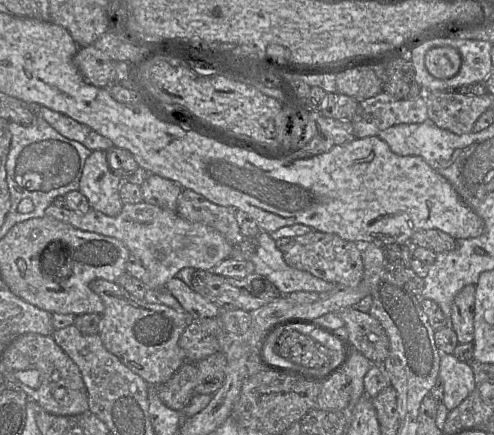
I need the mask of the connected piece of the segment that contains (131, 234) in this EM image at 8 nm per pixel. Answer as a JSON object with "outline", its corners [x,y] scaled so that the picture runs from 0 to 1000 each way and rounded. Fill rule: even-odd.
{"outline":[[[291,462],[275,469],[249,469],[245,487],[223,499],[200,485],[182,480],[176,490],[152,487],[138,478],[115,480],[99,474],[91,497],[178,533],[221,543],[245,554],[279,593],[302,630],[302,683],[308,669],[334,662],[336,651],[352,639],[370,616],[389,614],[399,621],[427,621],[447,600],[470,589],[468,563],[447,536],[401,510],[385,510],[344,485]],[[435,568],[437,586],[421,584],[421,570]]]}

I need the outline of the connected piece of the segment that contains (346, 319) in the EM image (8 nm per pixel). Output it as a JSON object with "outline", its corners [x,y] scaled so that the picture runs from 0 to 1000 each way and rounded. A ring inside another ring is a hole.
{"outline":[[[717,706],[684,717],[704,761],[704,793],[733,811],[757,837],[775,837],[789,809],[785,770],[769,740],[749,720]]]}

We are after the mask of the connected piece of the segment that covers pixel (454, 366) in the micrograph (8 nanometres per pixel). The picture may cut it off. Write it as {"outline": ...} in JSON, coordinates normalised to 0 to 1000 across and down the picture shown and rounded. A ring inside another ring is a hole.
{"outline":[[[889,805],[889,869],[899,885],[897,929],[911,945],[923,938],[962,894],[955,846],[947,832]]]}

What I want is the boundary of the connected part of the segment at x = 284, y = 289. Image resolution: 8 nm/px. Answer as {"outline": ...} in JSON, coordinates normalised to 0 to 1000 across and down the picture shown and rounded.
{"outline":[[[528,531],[518,545],[518,575],[508,589],[508,602],[514,609],[514,625],[545,644],[573,678],[603,669],[658,671],[680,655],[642,639],[626,625],[603,621],[581,609],[573,593],[573,582],[559,566],[557,552],[549,545],[547,536],[538,531]]]}

